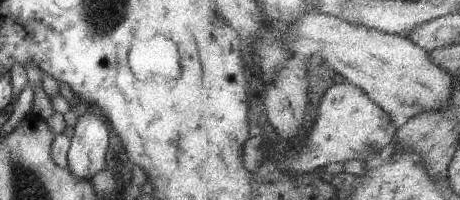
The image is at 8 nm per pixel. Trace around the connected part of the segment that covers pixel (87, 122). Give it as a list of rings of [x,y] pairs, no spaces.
[[[94,109],[78,117],[67,150],[66,168],[76,178],[90,182],[93,175],[105,168],[110,128]]]

